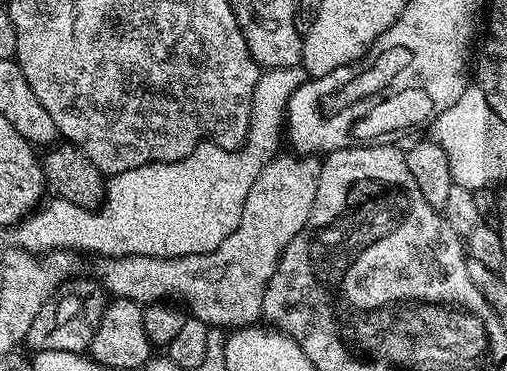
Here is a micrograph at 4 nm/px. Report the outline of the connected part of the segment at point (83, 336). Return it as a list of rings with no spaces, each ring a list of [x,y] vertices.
[[[91,279],[92,280],[72,280],[68,285],[65,283],[63,287],[59,289],[58,295],[46,301],[42,306],[42,310],[38,310],[34,322],[30,322],[30,330],[28,331],[28,339],[26,341],[27,347],[32,347],[31,351],[33,353],[45,352],[46,350],[62,350],[63,352],[78,352],[84,354],[91,349],[92,339],[98,330],[98,326],[102,322],[106,307],[104,285],[100,283],[99,279]]]

